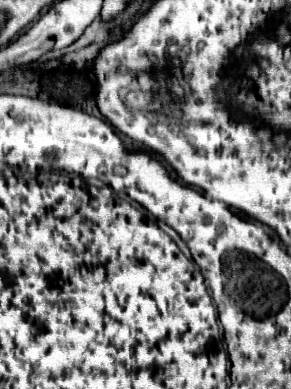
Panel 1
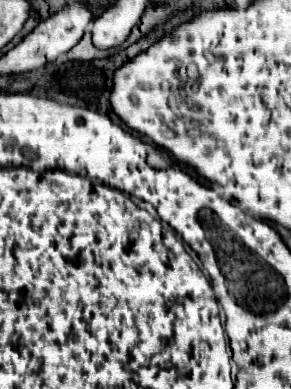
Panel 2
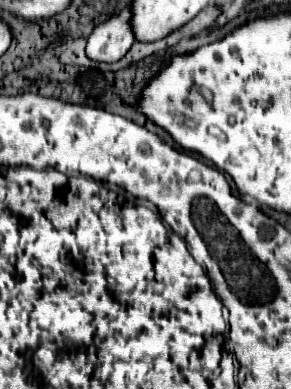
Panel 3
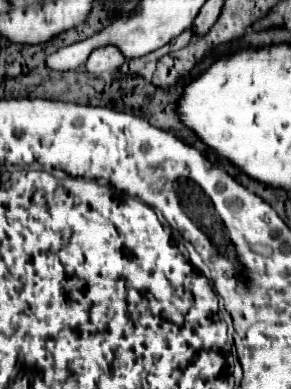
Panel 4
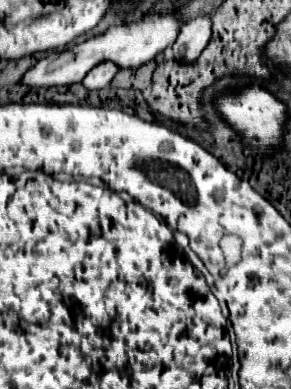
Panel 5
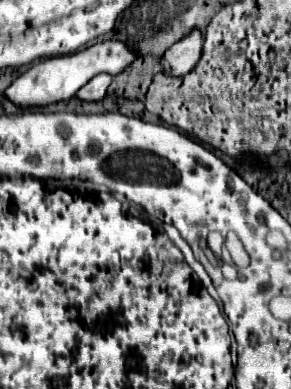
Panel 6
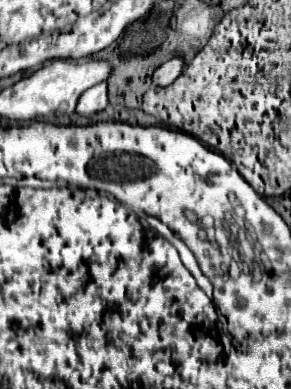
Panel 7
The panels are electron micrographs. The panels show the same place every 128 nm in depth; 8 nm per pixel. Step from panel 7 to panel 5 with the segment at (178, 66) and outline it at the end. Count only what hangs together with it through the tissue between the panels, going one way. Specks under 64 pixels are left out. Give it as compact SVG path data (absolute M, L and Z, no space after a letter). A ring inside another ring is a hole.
M198 16L188 20L178 34L178 40L174 42L172 50L182 60L196 60L200 52L206 48L208 40L212 36L212 22L210 16Z

